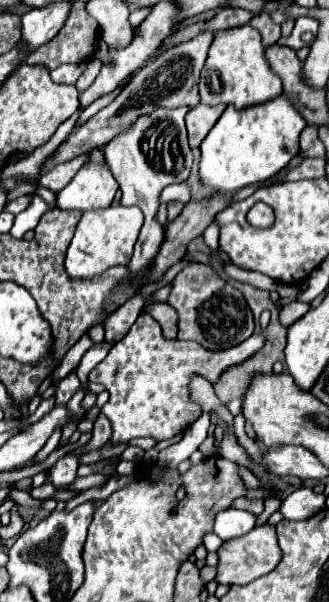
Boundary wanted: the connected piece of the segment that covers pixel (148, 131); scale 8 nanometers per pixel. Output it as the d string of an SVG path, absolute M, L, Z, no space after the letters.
M176 107L176 109L158 109L150 115L138 117L128 129L120 131L112 141L104 145L104 157L108 167L112 169L116 181L120 183L122 189L122 205L136 205L142 209L146 221L140 231L138 243L134 247L134 255L130 259L130 279L124 281L122 289L118 289L110 301L108 301L108 311L118 309L130 295L132 287L130 283L136 277L136 271L142 273L152 261L154 255L158 253L160 243L164 241L164 227L156 223L154 215L158 209L158 195L160 191L170 185L170 183L182 183L188 179L190 167L192 167L192 153L188 147L188 137L186 137L186 125L184 125L184 115L188 113L190 107Z

